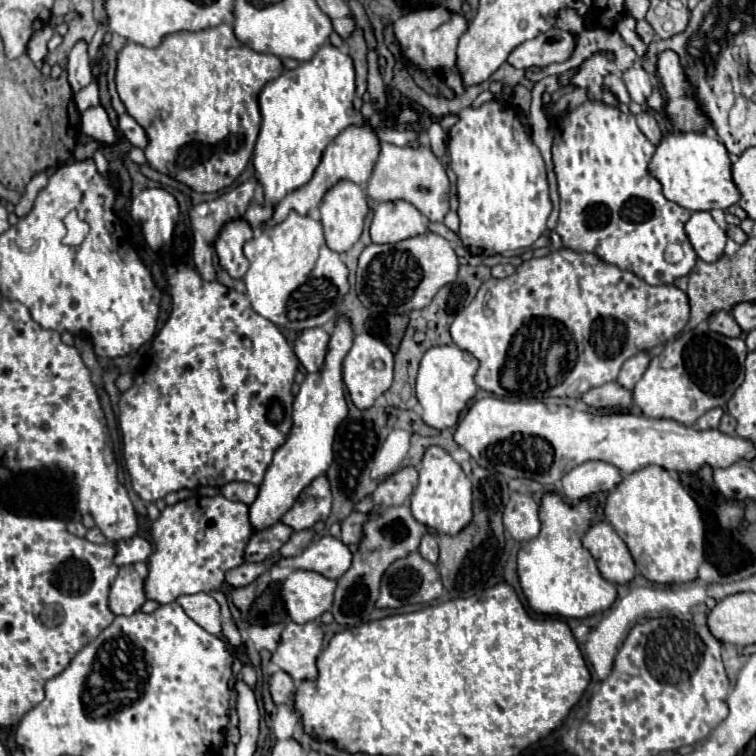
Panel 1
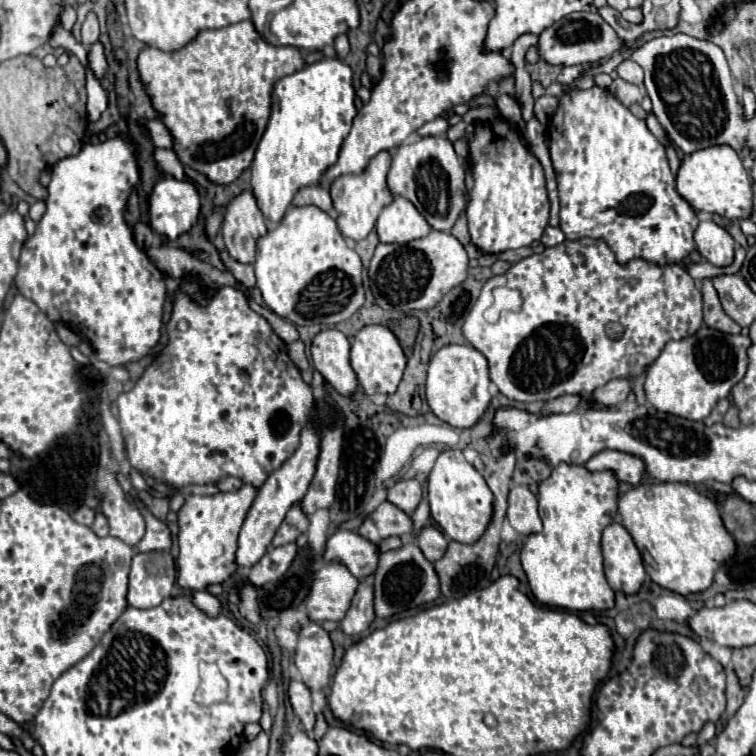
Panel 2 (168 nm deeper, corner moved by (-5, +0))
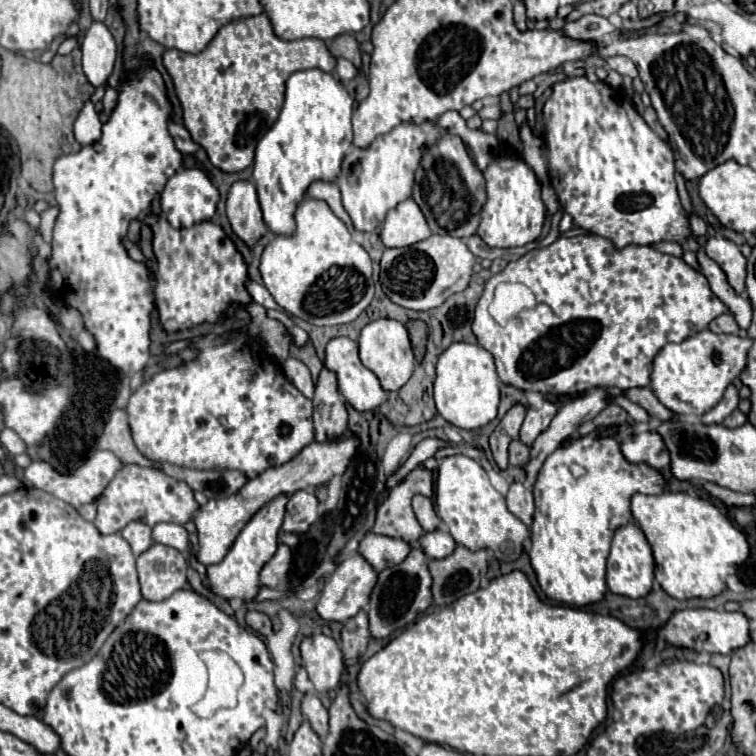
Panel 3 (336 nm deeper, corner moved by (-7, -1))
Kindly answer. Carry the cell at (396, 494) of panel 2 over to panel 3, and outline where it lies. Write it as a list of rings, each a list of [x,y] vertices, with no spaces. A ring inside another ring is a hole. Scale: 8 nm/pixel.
[[[415,494],[413,496],[413,512],[419,520],[419,524],[425,528],[425,530],[435,530],[437,524],[439,524],[439,518],[433,510],[433,504],[427,496],[421,496],[421,494]]]

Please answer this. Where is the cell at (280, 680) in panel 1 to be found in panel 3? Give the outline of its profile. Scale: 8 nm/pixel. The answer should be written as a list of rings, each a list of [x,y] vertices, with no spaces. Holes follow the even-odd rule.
[[[305,694],[301,700],[301,712],[315,734],[323,740],[327,736],[327,710],[323,708],[321,700],[315,694]]]

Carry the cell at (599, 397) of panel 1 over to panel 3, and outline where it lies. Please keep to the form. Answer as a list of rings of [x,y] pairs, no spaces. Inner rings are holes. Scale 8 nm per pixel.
[[[545,402],[543,406],[539,406],[539,408],[535,408],[535,406],[531,406],[529,410],[527,410],[527,416],[525,416],[525,422],[523,422],[523,426],[521,426],[521,442],[525,442],[525,444],[533,444],[535,442],[535,438],[543,432],[543,430],[547,430],[547,426],[551,424],[551,420],[553,420],[553,416],[559,412],[559,404],[555,404],[555,402]]]

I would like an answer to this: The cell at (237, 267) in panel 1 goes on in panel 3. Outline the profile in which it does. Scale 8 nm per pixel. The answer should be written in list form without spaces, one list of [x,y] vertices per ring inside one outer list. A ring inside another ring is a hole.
[[[235,182],[227,194],[227,218],[233,232],[249,246],[267,236],[267,224],[263,222],[259,198],[255,192],[253,182]]]

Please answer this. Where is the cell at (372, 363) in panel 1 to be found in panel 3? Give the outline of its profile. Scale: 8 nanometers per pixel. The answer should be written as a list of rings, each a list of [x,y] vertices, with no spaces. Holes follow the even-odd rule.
[[[375,320],[369,322],[359,336],[359,358],[363,362],[365,368],[369,368],[381,382],[383,390],[391,392],[391,390],[399,390],[411,376],[413,366],[415,366],[415,358],[413,358],[413,350],[409,344],[409,334],[405,330],[405,326],[397,320]]]

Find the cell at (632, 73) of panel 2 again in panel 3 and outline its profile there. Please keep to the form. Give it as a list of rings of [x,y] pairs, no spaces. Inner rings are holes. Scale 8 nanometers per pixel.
[[[613,56],[613,58],[607,58],[607,64],[611,70],[619,72],[621,76],[629,76],[629,78],[637,78],[637,66],[625,58],[625,56]]]

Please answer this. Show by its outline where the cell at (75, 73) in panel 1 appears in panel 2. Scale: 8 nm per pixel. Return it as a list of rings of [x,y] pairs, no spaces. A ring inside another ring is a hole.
[[[89,11],[83,29],[81,29],[81,41],[83,43],[95,43],[99,39],[99,19],[93,11]]]

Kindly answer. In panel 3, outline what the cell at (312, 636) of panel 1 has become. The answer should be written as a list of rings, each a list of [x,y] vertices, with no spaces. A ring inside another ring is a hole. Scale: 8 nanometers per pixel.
[[[325,634],[307,636],[301,642],[303,666],[319,694],[335,690],[343,670],[343,654],[337,642]]]

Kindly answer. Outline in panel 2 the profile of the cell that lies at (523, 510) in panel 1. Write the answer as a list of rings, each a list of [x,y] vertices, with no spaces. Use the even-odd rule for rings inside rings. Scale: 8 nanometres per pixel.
[[[515,485],[509,491],[507,517],[513,529],[517,529],[523,535],[531,535],[541,529],[541,517],[537,513],[537,497],[531,493],[527,485]]]

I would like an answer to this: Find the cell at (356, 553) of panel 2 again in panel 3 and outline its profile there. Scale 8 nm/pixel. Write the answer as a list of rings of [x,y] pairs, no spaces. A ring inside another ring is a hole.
[[[367,532],[359,542],[359,554],[373,566],[375,572],[381,572],[385,566],[395,566],[409,554],[409,544],[399,538],[385,538],[373,532]]]

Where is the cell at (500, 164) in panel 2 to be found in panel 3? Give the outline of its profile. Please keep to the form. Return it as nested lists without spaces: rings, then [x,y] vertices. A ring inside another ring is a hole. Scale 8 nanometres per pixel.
[[[499,150],[491,164],[483,170],[483,176],[487,200],[481,210],[477,236],[491,248],[515,248],[537,240],[545,224],[545,204],[541,200],[541,186],[531,166],[523,158]]]

